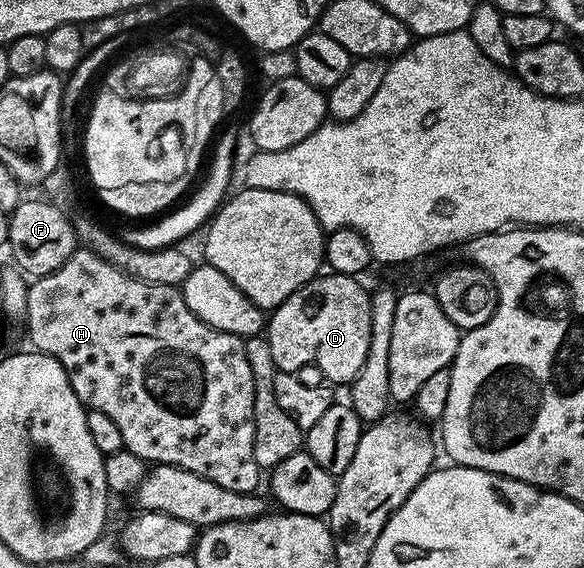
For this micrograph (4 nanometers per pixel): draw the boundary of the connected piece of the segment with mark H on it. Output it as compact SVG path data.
M78 250L72 258L68 258L68 262L64 262L64 266L60 266L60 270L47 276L39 276L30 284L24 332L25 335L30 335L30 340L34 343L31 344L33 351L43 352L46 356L56 358L60 366L64 366L68 382L72 390L76 390L76 398L80 398L80 402L87 409L100 410L108 414L112 422L116 422L125 451L154 464L171 464L177 468L192 470L192 474L200 474L200 478L208 478L208 482L216 482L216 486L224 486L224 490L254 492L257 489L260 469L254 453L254 383L252 366L248 366L248 354L243 337L218 332L212 326L200 322L200 318L196 318L196 314L188 310L178 288L140 282L124 274L107 260L101 260L95 252Z

